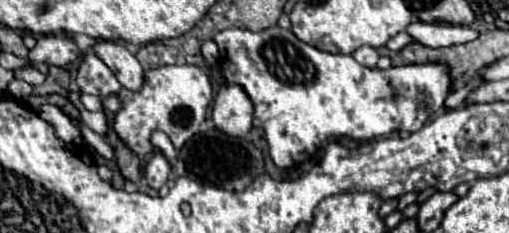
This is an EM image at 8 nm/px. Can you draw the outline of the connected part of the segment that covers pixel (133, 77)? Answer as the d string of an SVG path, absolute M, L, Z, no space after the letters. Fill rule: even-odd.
M99 41L93 45L93 51L97 57L115 73L119 83L129 91L141 91L145 83L145 71L139 65L137 57L131 55L125 47L111 43L111 41Z

